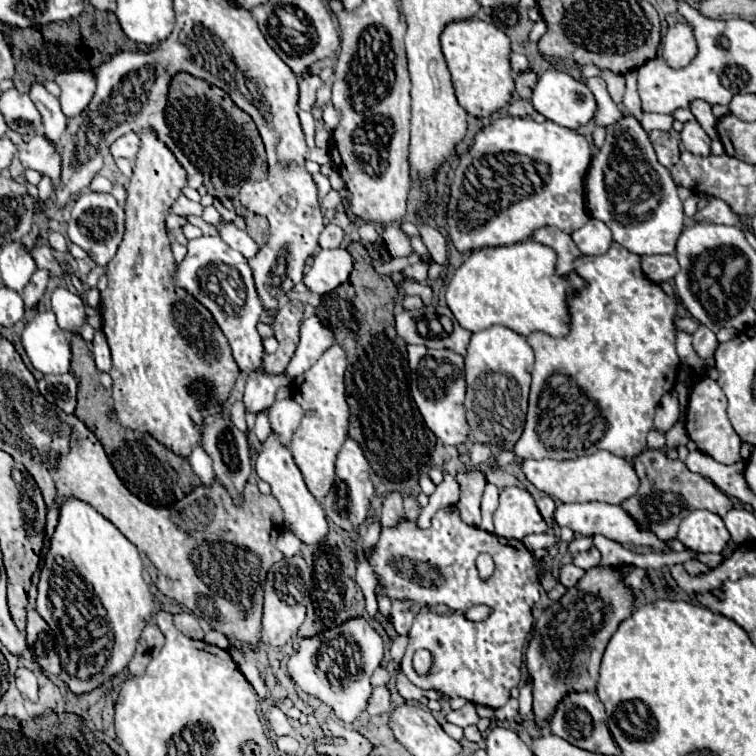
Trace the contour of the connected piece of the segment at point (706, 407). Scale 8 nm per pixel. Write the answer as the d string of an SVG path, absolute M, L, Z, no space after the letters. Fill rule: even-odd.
M701 375L695 379L695 387L689 395L689 407L687 407L687 419L685 419L685 429L689 437L697 443L697 449L703 451L705 455L711 455L715 461L723 465L733 465L741 461L739 449L743 445L741 437L735 433L727 419L727 399L717 381L709 379L707 375Z

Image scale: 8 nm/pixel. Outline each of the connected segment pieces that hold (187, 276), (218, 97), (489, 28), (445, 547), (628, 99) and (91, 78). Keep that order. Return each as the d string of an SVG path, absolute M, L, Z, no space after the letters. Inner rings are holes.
M203 235L187 243L187 255L181 263L175 265L173 281L177 287L189 291L199 303L203 303L211 311L213 319L229 339L239 369L247 373L245 397L243 397L245 409L261 411L265 407L271 407L275 401L275 391L279 387L290 386L293 380L286 374L270 376L259 372L263 359L263 343L255 325L263 311L261 311L261 299L257 299L253 273L247 259L239 251L233 251L221 239Z
M175 73L169 83L165 119L175 145L185 157L211 179L219 195L233 197L229 189L237 189L243 181L267 177L267 157L261 135L253 119L241 111L225 91L197 79L189 73Z
M481 19L449 23L441 35L443 55L453 77L453 87L459 105L473 117L491 117L497 109L511 101L515 77L509 65L509 37L495 25Z
M447 505L435 514L433 525L425 531L417 529L415 523L407 519L403 519L395 529L381 529L379 543L373 551L373 563L383 593L389 599L415 599L419 605L423 605L423 611L415 617L413 627L409 631L409 647L401 661L401 671L405 673L405 677L419 689L437 689L449 697L463 697L475 705L485 705L491 709L503 707L509 701L509 691L519 685L523 647L533 627L531 609L539 599L539 575L531 551L517 539L505 539L487 533L475 525L467 525L459 515L457 505ZM479 553L489 553L491 559L495 561L495 573L489 581L481 581L477 575L475 559ZM437 603L445 603L457 613L445 617L431 613L429 605ZM475 605L491 607L491 615L479 623L465 619L463 613ZM417 649L429 649L433 655L433 667L427 675L419 675L411 665L413 653Z
M629 71L629 75L625 75L625 81L627 81L627 89L623 95L623 111L641 121L643 111L641 111L641 101L637 95L637 73Z
M71 71L57 75L55 83L61 89L59 103L67 117L79 115L93 97L95 91L95 71Z

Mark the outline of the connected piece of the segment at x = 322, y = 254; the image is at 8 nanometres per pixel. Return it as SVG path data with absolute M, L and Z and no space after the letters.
M321 249L313 257L313 265L305 273L305 285L313 293L329 293L349 279L353 257L347 249Z

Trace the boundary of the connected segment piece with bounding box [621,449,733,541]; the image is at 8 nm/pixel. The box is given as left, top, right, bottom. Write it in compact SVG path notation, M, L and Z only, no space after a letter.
M645 449L639 457L635 457L633 467L641 479L641 487L637 495L625 499L621 507L629 511L629 515L633 515L641 527L653 531L663 541L675 539L675 535L665 535L665 525L671 529L677 527L679 521L695 509L707 509L719 517L725 517L725 513L733 509L733 501L719 487L715 487L711 479L689 471L687 465L679 459L671 461L661 449Z

